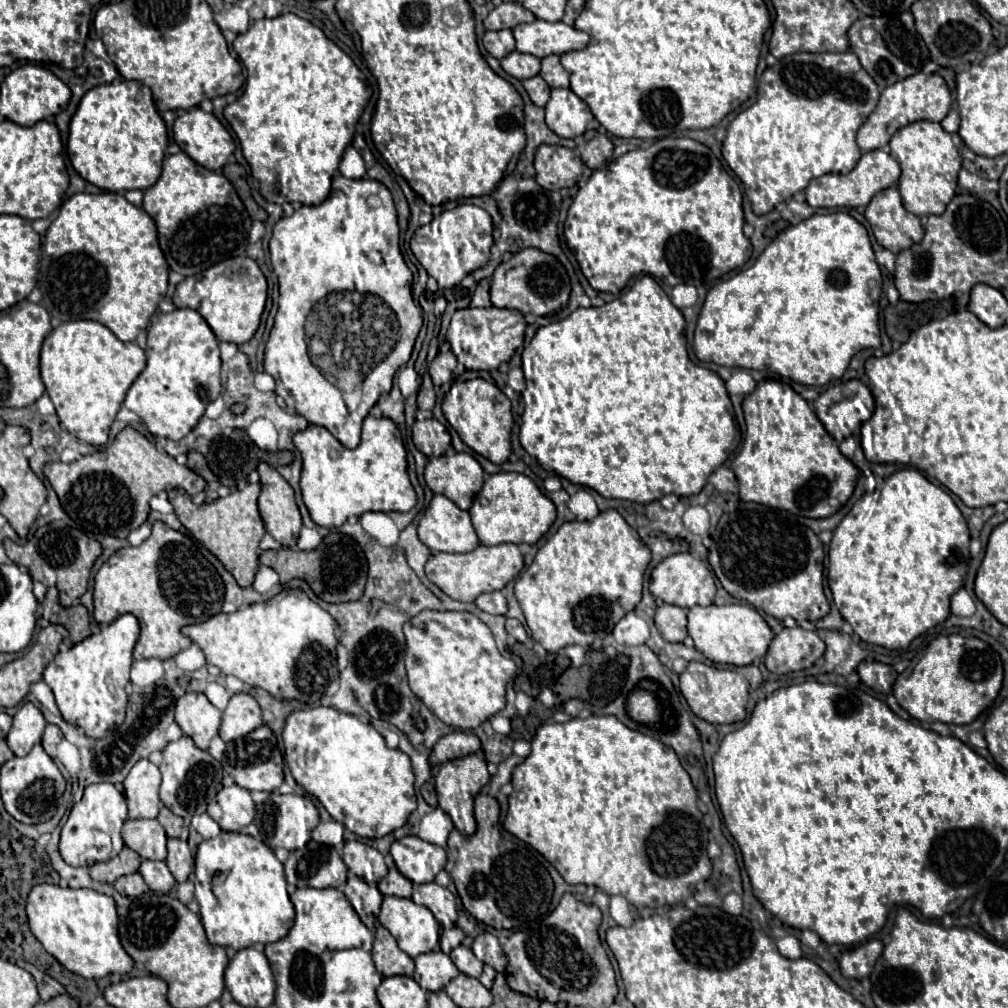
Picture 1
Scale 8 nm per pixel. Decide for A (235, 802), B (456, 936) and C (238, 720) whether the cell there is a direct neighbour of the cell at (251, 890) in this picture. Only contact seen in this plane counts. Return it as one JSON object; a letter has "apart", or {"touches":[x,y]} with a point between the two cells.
{"A":{"touches":[233,831]},"B":"apart","C":"apart"}

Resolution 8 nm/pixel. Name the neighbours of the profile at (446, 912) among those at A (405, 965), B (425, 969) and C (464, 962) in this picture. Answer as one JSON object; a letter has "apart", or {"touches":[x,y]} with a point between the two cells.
{"A":"apart","B":"apart","C":"apart"}

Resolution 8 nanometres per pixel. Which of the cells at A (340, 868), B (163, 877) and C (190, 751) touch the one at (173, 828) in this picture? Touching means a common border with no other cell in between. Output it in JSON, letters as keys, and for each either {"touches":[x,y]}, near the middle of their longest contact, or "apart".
{"A":"apart","B":"apart","C":{"touches":[176,814]}}

